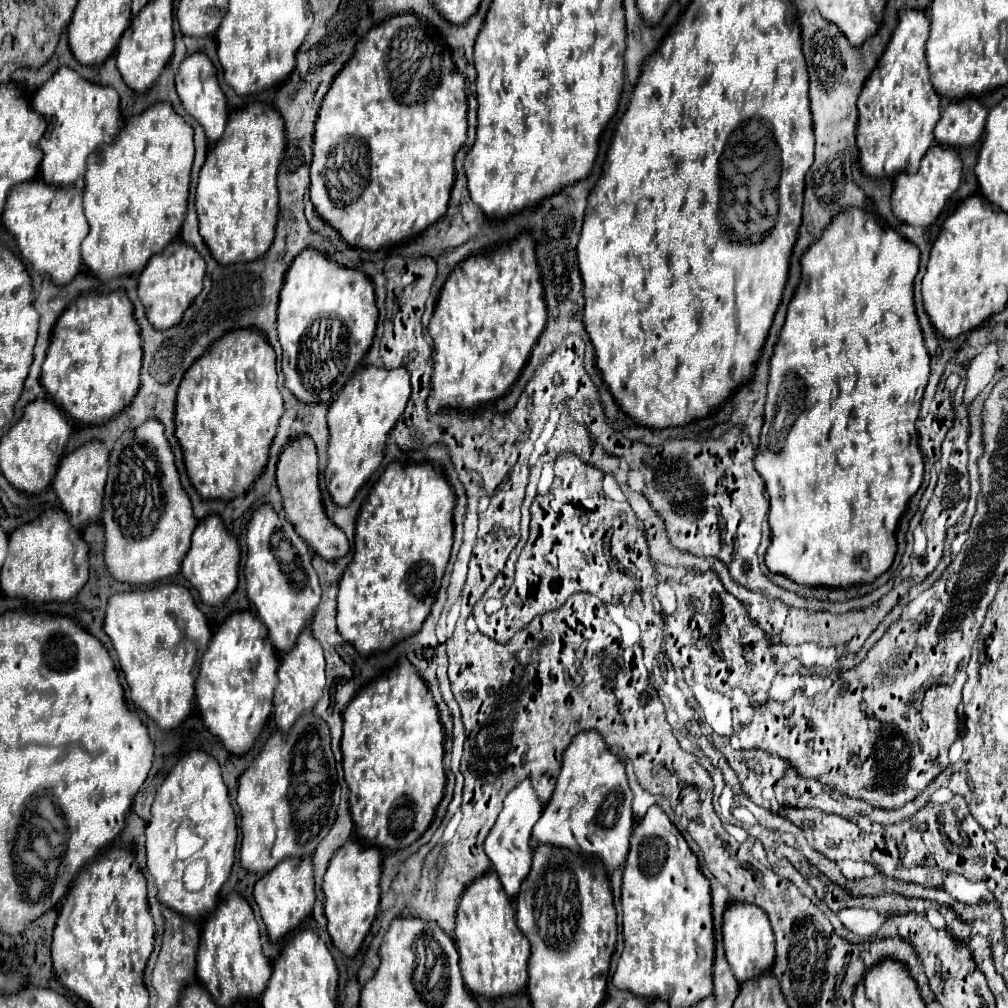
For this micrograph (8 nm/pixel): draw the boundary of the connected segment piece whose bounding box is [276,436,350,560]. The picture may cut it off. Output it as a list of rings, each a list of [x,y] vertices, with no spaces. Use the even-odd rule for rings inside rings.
[[[310,436],[292,438],[284,446],[276,464],[276,484],[282,496],[286,518],[294,524],[298,536],[304,538],[314,552],[318,552],[318,556],[322,556],[324,560],[336,560],[348,554],[350,544],[346,534],[330,522],[322,506],[322,494],[318,488],[318,450]]]

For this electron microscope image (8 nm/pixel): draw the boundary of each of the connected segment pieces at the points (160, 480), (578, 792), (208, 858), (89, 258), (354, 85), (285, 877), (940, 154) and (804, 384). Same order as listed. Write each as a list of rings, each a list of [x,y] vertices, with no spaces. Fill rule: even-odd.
[[[146,420],[136,428],[128,428],[110,452],[110,470],[104,490],[104,564],[108,572],[126,584],[150,584],[172,576],[180,570],[182,560],[190,548],[190,536],[198,524],[192,512],[192,502],[180,484],[180,474],[174,464],[172,448],[164,436],[164,426],[160,420]]]
[[[586,730],[576,734],[564,752],[564,762],[556,782],[556,790],[548,800],[540,820],[532,828],[534,840],[538,840],[540,844],[558,844],[588,858],[600,858],[608,870],[616,870],[626,862],[632,826],[634,826],[632,792],[628,788],[624,762],[608,750],[604,738],[596,730]]]
[[[192,750],[174,764],[174,768],[168,772],[166,780],[158,788],[152,804],[152,816],[146,826],[148,874],[156,882],[158,900],[182,916],[204,920],[206,914],[214,910],[214,904],[218,902],[218,892],[222,884],[228,880],[230,868],[234,864],[236,842],[238,842],[236,814],[232,810],[228,790],[222,782],[220,766],[210,754]]]
[[[158,102],[142,114],[132,116],[110,144],[96,148],[88,156],[84,174],[84,212],[90,232],[82,242],[82,260],[96,278],[110,280],[122,274],[140,274],[150,256],[162,252],[162,248],[174,240],[174,232],[178,236],[186,214],[192,160],[192,126],[174,112],[170,102]]]
[[[404,12],[396,14],[382,24],[370,28],[370,32],[356,44],[354,54],[344,64],[344,68],[334,78],[328,94],[324,96],[318,120],[316,120],[316,132],[314,132],[314,146],[312,146],[312,170],[310,170],[310,200],[320,214],[332,228],[338,230],[338,234],[344,238],[344,242],[352,248],[364,248],[364,250],[378,250],[386,244],[410,240],[416,234],[424,232],[430,224],[434,224],[440,216],[444,216],[450,200],[450,190],[454,184],[454,156],[460,150],[460,146],[466,142],[466,86],[464,76],[458,72],[452,52],[444,40],[444,36],[438,32],[436,26],[432,26],[426,18]]]
[[[302,856],[302,858],[282,860],[282,864],[278,864],[278,868],[272,868],[268,874],[264,874],[256,882],[254,900],[260,906],[260,914],[268,928],[270,942],[276,942],[286,932],[296,928],[312,912],[312,906],[316,900],[314,878],[312,878],[312,858]]]
[[[932,144],[924,154],[920,168],[916,172],[900,172],[894,180],[892,192],[892,210],[898,220],[912,226],[928,226],[932,224],[950,196],[958,190],[962,178],[962,160],[954,148],[946,148],[942,144]]]
[[[846,208],[844,212],[838,212],[830,220],[830,224],[822,232],[822,236],[800,258],[800,264],[802,264],[800,284],[796,288],[794,298],[788,304],[786,322],[780,330],[780,338],[778,338],[778,342],[774,346],[774,354],[770,358],[768,400],[766,400],[766,408],[764,408],[760,452],[756,456],[756,470],[764,478],[766,494],[770,500],[768,524],[772,530],[772,542],[770,542],[770,548],[766,554],[766,566],[770,568],[770,572],[784,574],[790,580],[794,580],[796,584],[848,588],[852,584],[872,582],[890,568],[892,558],[896,554],[894,532],[896,532],[898,520],[900,520],[908,500],[920,488],[922,474],[924,474],[922,454],[918,452],[916,418],[918,418],[920,400],[922,400],[922,394],[924,394],[924,388],[926,388],[928,376],[930,376],[930,354],[928,354],[924,338],[922,338],[922,330],[918,324],[918,316],[914,310],[914,298],[912,298],[914,278],[918,272],[918,260],[920,260],[920,252],[912,242],[902,238],[894,228],[882,224],[878,220],[878,216],[868,214],[860,208]],[[772,424],[778,424],[776,436],[772,434]],[[780,432],[786,434],[780,452],[770,450],[768,440],[776,440],[780,436]]]

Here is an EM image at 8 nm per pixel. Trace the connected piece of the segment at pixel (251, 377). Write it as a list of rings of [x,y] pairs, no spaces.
[[[256,328],[230,330],[218,338],[206,354],[202,354],[186,372],[178,390],[176,402],[176,438],[184,452],[188,476],[206,500],[220,498],[232,500],[246,492],[266,466],[268,448],[274,440],[278,420],[284,414],[282,396],[276,388],[276,362],[274,350]]]

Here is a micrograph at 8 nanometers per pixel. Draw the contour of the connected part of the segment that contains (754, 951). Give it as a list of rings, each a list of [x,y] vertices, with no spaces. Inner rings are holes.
[[[732,902],[722,920],[722,942],[726,960],[732,966],[736,980],[742,984],[766,970],[770,970],[774,962],[774,934],[770,928],[770,920],[762,908],[746,902]]]

